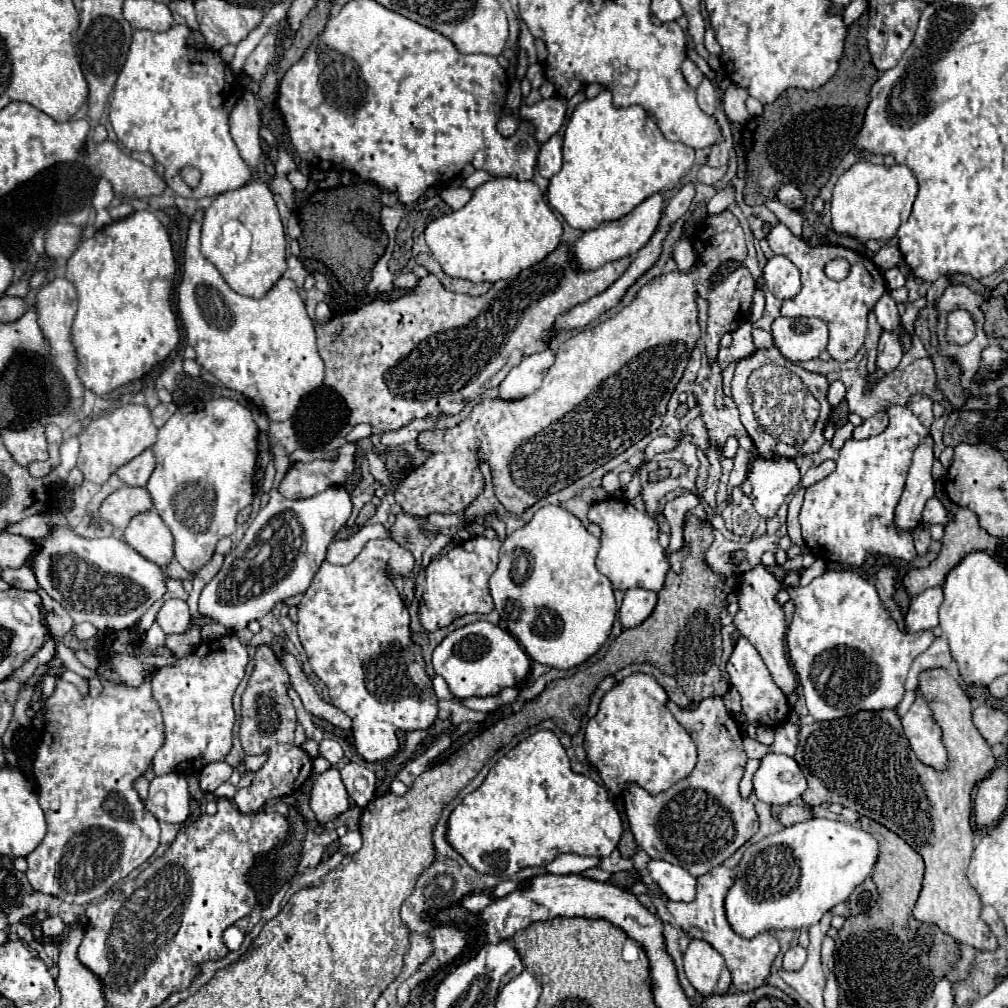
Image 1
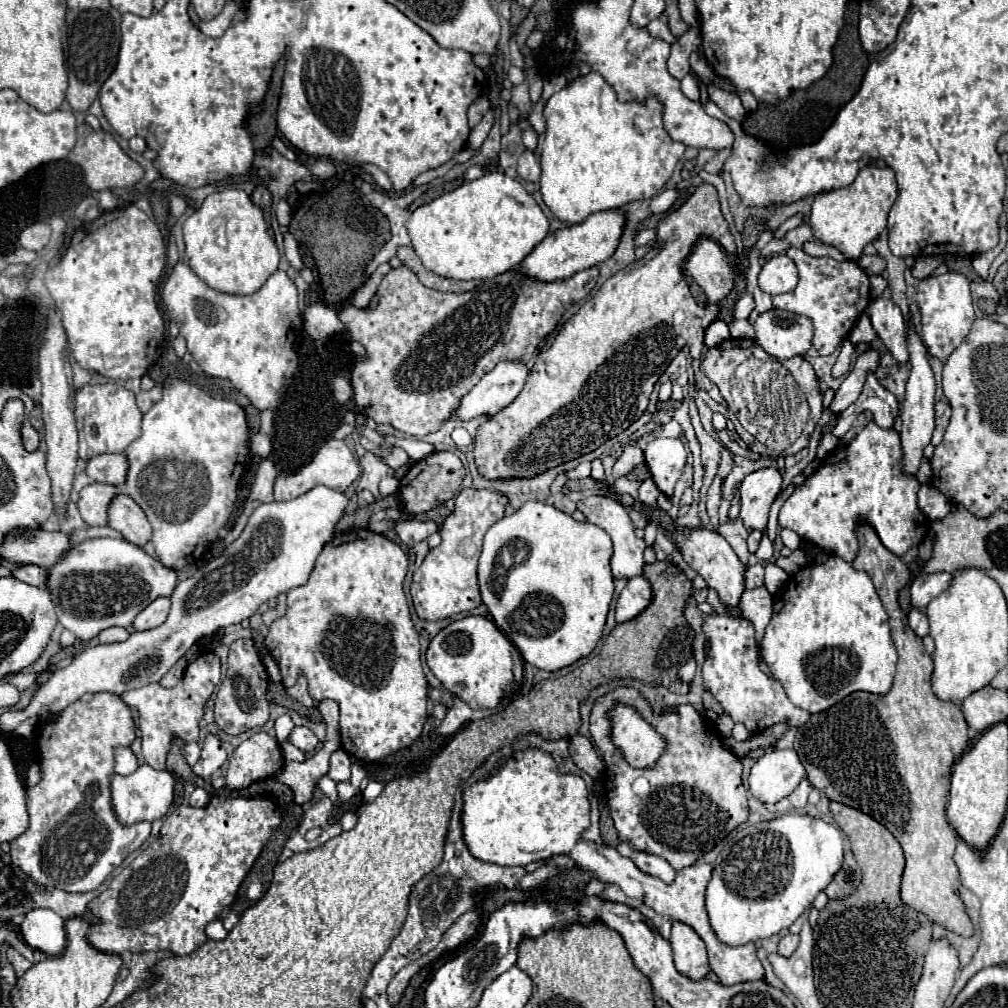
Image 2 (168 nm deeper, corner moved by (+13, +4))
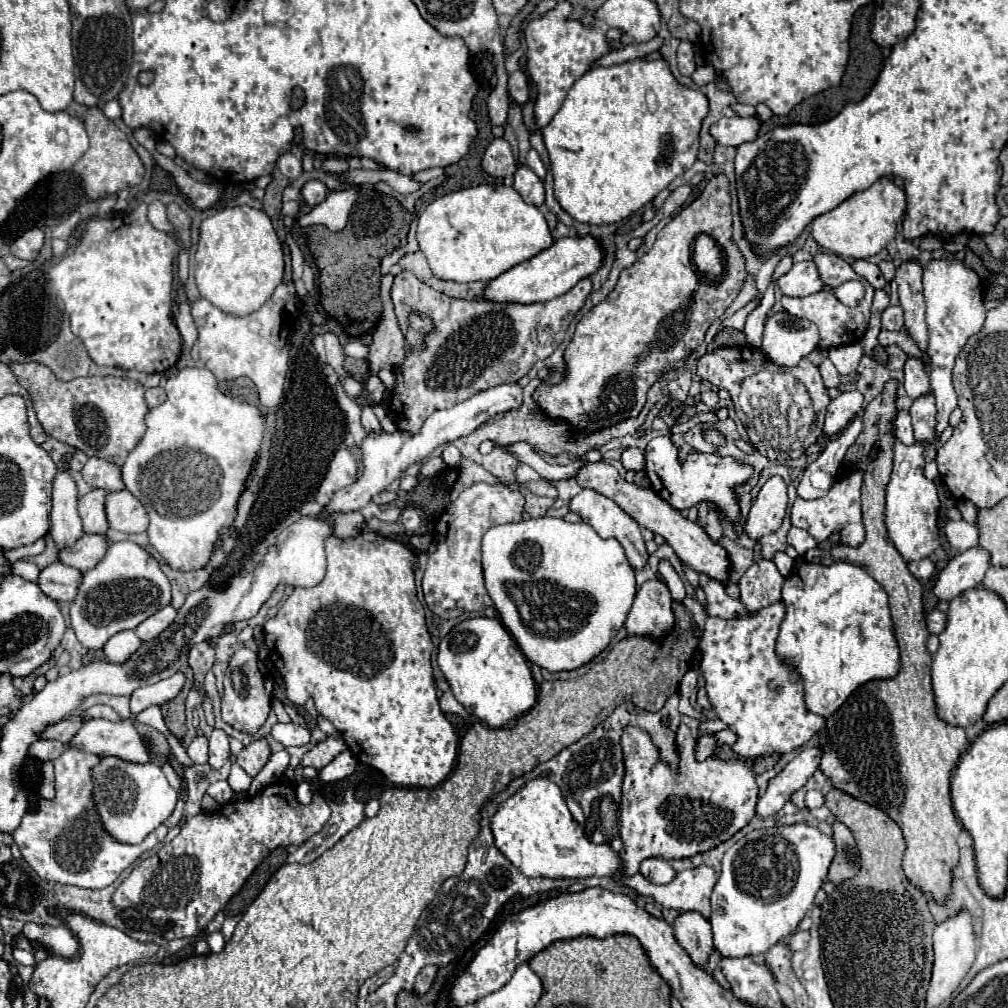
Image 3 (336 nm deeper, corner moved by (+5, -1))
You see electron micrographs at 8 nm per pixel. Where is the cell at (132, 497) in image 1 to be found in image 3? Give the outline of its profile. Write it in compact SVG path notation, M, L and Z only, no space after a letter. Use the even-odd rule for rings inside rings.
M95 488L79 498L79 516L83 522L85 534L105 534L109 524L105 516L105 494L103 490Z

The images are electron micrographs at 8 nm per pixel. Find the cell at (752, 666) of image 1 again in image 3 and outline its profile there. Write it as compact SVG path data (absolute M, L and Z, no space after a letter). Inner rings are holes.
M775 602L763 608L763 612L745 618L723 620L709 616L699 642L699 668L713 712L737 734L731 750L749 760L789 754L807 744L825 726L825 718L813 714L803 704L803 678L799 672L783 664L775 652L783 616L783 602Z

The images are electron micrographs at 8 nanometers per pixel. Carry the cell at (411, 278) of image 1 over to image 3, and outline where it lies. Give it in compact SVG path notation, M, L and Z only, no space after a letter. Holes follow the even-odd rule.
M387 274L381 280L381 300L383 300L383 318L373 334L371 342L371 352L369 352L369 368L373 374L377 374L381 368L387 370L397 370L403 360L403 334L399 330L399 322L395 316L395 308L391 302L391 284L393 276Z

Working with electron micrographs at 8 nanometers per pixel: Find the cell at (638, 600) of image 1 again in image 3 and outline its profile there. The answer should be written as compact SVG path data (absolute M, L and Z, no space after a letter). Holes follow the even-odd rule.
M647 580L629 610L625 628L631 636L647 636L653 638L657 644L665 636L673 632L675 616L671 610L671 594L669 588L659 580Z

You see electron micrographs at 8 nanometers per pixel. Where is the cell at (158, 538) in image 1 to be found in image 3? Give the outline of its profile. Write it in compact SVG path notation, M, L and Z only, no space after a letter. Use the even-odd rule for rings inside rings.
M127 490L107 494L105 514L107 514L109 528L127 534L145 532L149 526L149 516L143 504L139 504L139 500L135 500L135 496L131 496L131 492Z

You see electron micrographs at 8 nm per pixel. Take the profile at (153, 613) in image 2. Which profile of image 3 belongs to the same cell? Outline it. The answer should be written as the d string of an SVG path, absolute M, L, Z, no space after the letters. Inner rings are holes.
M165 606L161 608L159 612L155 612L153 616L149 616L145 622L141 622L137 628L135 628L135 634L143 640L143 642L149 642L153 640L155 636L159 636L177 616L177 610L173 606Z

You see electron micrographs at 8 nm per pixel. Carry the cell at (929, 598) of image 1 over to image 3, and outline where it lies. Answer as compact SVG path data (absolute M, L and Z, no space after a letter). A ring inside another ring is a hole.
M969 548L967 552L957 554L941 572L935 582L935 596L939 600L953 600L961 592L981 584L989 568L989 552L985 548Z

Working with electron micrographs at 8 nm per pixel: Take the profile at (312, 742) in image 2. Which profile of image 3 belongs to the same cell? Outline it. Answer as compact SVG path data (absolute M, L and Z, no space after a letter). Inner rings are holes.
M275 722L271 732L269 732L277 742L281 742L285 748L287 746L303 746L303 744L309 744L309 730L299 726L299 724L293 724L293 722Z

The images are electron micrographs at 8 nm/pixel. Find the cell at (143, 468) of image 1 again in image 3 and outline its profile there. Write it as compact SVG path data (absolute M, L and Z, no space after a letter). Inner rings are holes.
M89 458L87 464L81 470L83 480L93 486L93 488L101 488L105 492L117 492L123 490L123 480L121 480L121 470L119 466L105 462L101 458Z

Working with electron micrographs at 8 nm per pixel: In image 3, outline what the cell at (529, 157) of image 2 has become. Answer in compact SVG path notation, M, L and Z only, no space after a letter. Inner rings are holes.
M521 166L521 168L517 168L513 188L523 196L523 200L525 200L527 204L541 206L541 204L545 202L543 182L535 176L535 172L533 172L529 166Z

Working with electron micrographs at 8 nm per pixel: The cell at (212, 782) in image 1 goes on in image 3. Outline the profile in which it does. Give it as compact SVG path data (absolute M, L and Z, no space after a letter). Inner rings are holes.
M213 730L209 736L209 764L213 768L221 768L229 758L229 738L223 730Z

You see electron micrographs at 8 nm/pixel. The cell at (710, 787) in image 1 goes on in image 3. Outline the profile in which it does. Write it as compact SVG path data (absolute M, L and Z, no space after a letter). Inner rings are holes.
M681 724L677 732L677 748L681 754L679 772L669 770L661 762L659 750L653 746L649 734L639 728L631 726L625 728L621 736L621 746L625 752L625 780L623 780L623 806L619 816L621 818L619 838L623 842L619 858L625 876L637 874L639 864L645 858L661 856L665 860L671 860L671 858L689 858L697 852L707 852L717 844L729 840L755 816L755 804L759 792L755 784L755 774L741 760L723 762L717 758L707 758L705 762L695 762L695 740L691 738L689 728L685 724Z

